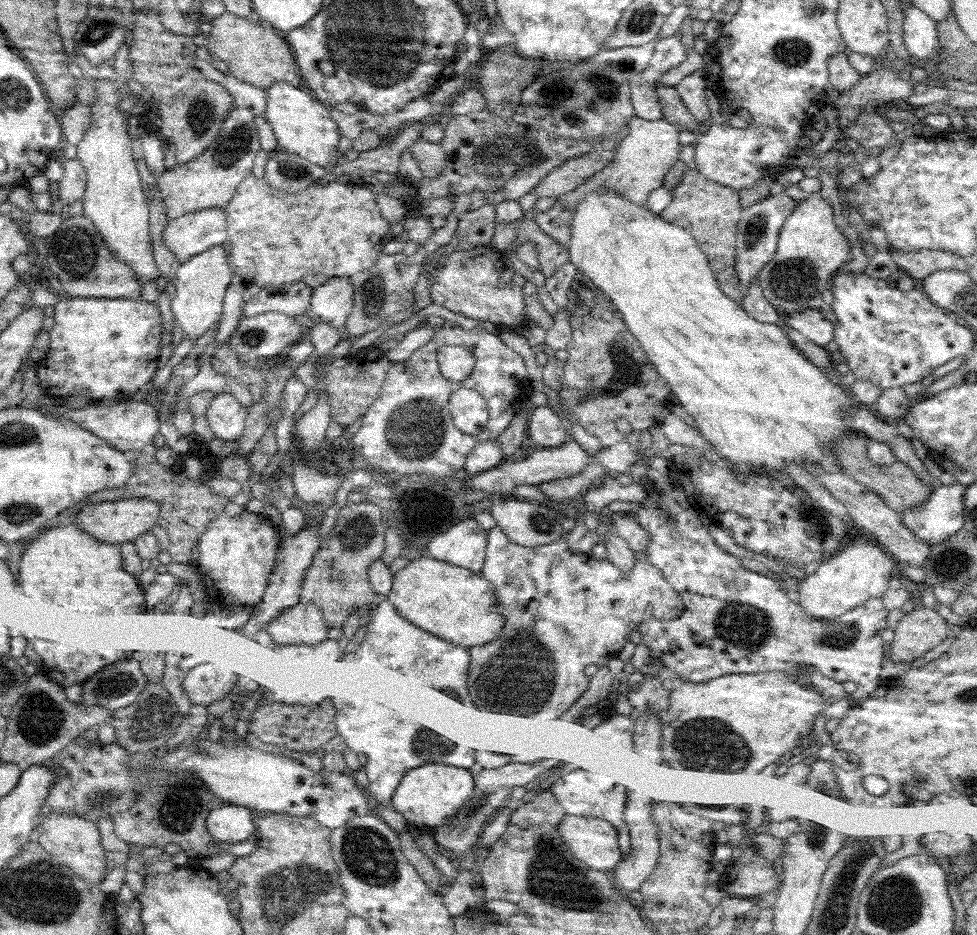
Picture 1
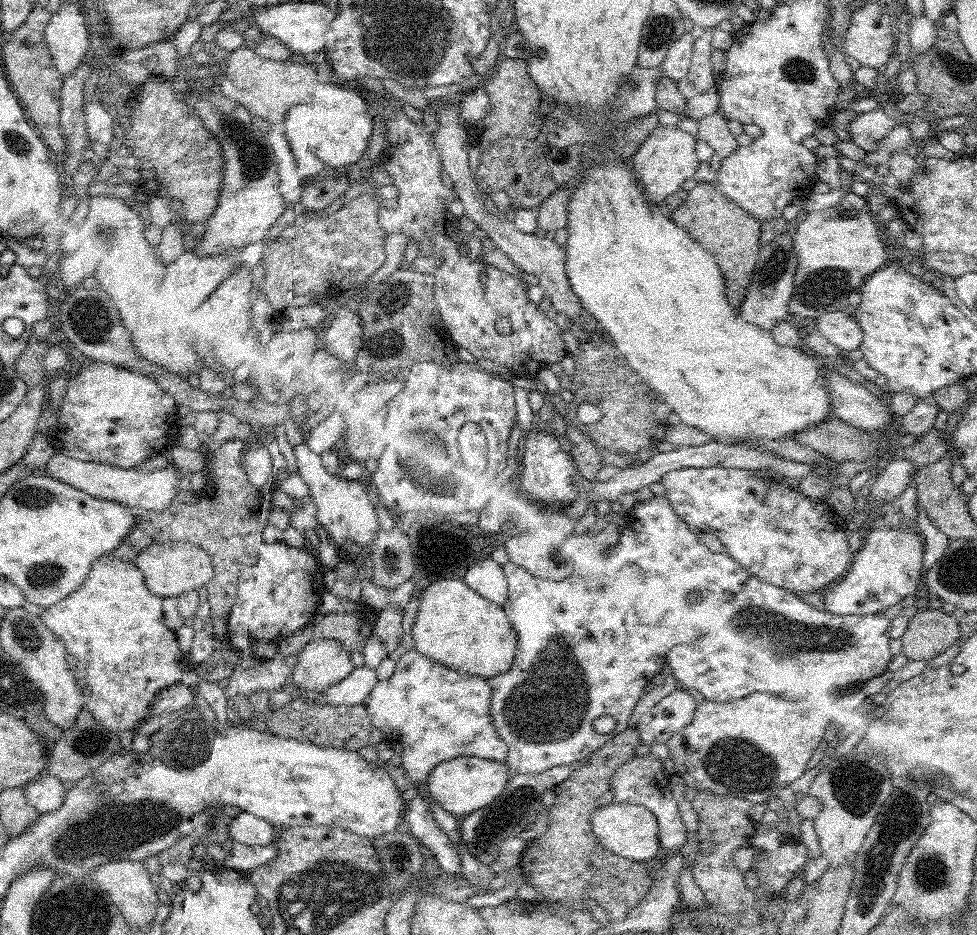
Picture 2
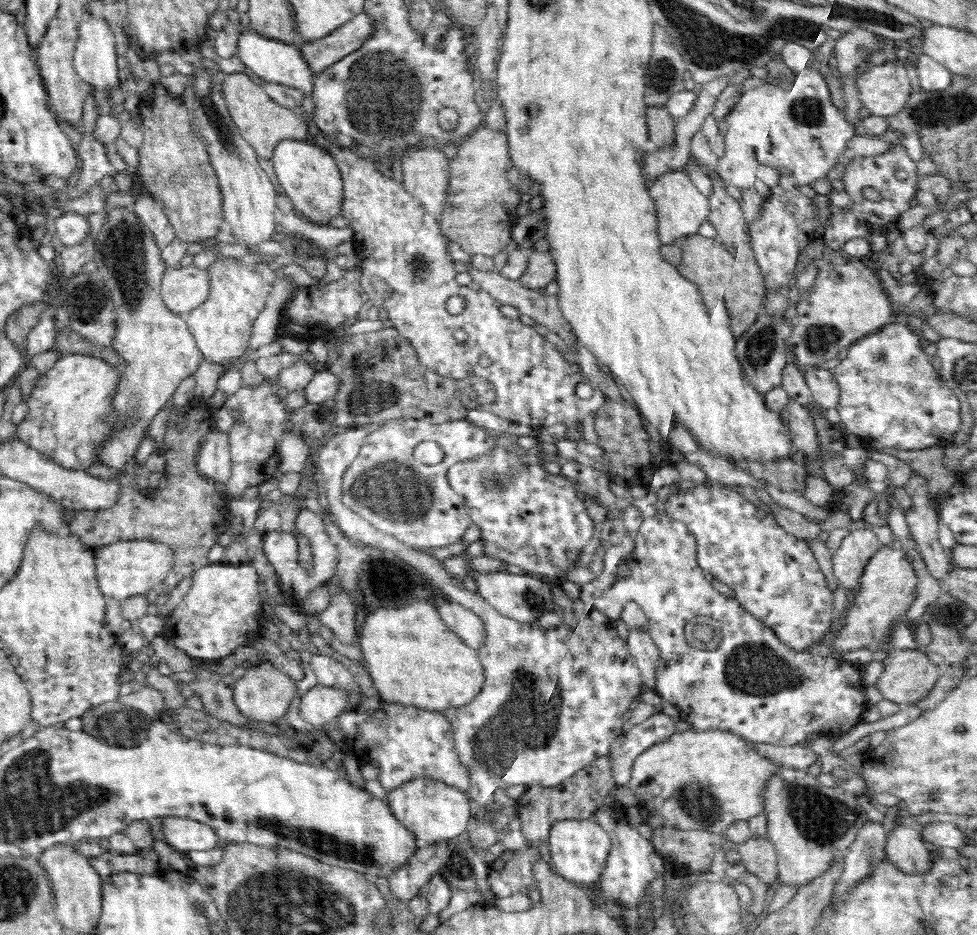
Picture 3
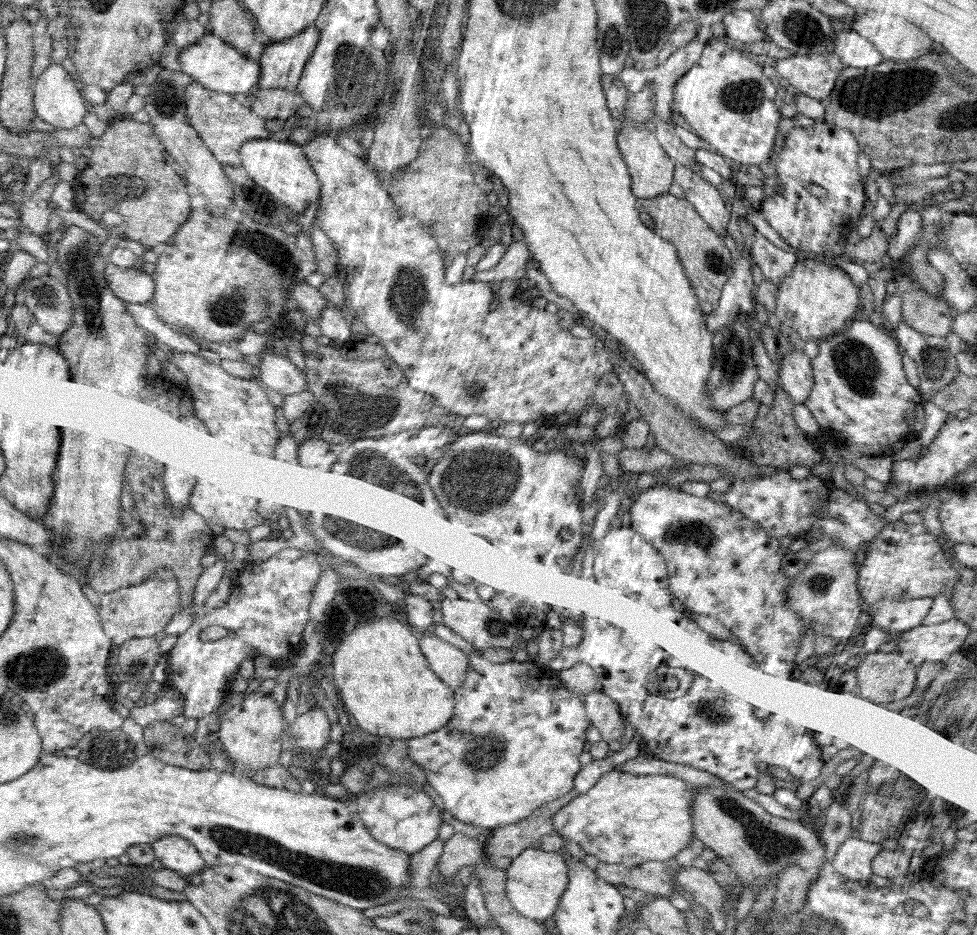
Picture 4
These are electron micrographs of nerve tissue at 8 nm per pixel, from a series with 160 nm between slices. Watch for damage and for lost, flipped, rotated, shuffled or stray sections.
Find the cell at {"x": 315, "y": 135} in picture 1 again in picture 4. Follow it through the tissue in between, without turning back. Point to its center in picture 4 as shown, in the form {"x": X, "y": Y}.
{"x": 280, "y": 167}

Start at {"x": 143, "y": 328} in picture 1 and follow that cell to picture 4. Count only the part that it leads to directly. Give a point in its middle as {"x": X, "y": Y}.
{"x": 26, "y": 429}

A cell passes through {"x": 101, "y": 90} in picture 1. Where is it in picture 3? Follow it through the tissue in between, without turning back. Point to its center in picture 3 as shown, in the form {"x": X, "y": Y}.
{"x": 159, "y": 355}

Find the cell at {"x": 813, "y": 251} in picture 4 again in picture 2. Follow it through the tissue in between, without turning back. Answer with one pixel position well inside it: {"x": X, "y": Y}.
{"x": 869, "y": 128}

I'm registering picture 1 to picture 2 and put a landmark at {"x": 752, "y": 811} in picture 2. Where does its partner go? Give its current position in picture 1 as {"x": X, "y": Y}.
{"x": 711, "y": 829}

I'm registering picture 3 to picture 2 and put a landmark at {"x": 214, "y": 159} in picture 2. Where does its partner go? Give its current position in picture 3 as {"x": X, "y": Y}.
{"x": 217, "y": 174}

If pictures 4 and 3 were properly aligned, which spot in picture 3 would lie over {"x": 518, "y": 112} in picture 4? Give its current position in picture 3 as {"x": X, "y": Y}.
{"x": 555, "y": 122}

